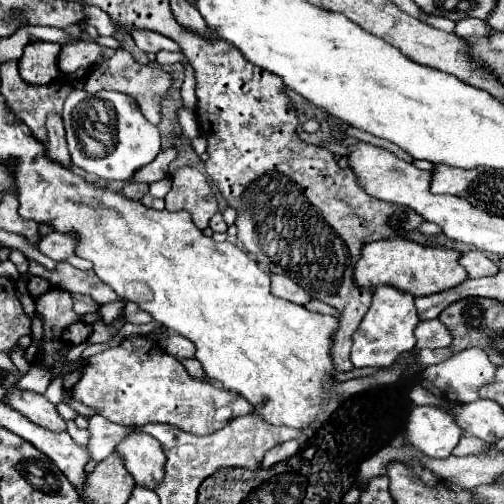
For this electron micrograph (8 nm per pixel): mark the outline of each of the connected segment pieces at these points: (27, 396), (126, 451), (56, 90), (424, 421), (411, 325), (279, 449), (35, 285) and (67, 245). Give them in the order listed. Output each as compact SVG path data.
M17 386L9 392L7 402L13 410L21 412L23 416L27 416L31 422L49 428L51 432L63 432L67 430L67 422L65 418L59 416L55 404L51 404L43 394L35 394L35 392L23 392Z
M149 434L127 436L115 452L121 452L125 468L133 474L137 486L155 490L165 476L165 452L161 444Z
M3 62L1 64L1 94L5 96L7 104L11 106L11 110L17 114L17 118L21 118L31 132L35 134L37 140L41 140L43 144L47 144L47 130L45 130L45 118L49 112L59 112L63 110L63 102L67 98L71 90L71 82L69 80L61 80L61 82L51 82L45 86L33 86L27 84L21 76L19 76L19 68L17 62Z
M417 406L409 414L405 440L429 458L449 458L461 438L461 428L441 408Z
M389 284L377 286L373 294L373 302L363 316L359 328L353 332L353 346L351 346L351 362L355 368L367 368L367 366L391 366L396 361L396 355L411 351L416 344L414 330L419 323L417 308L415 308L415 296L409 296L409 292L401 292L399 288L393 288Z
M291 440L291 442L283 442L283 444L279 444L279 446L273 446L273 448L265 454L265 458L263 458L263 462L261 462L261 468L271 468L273 464L295 456L297 452L299 452L297 440Z
M35 276L29 278L29 292L31 292L33 298L37 298L37 296L49 292L49 290L51 290L51 284L47 280L41 280L41 278L35 278Z
M49 232L47 236L43 236L39 240L37 248L39 248L39 252L53 258L55 262L65 262L75 252L75 238L71 234Z

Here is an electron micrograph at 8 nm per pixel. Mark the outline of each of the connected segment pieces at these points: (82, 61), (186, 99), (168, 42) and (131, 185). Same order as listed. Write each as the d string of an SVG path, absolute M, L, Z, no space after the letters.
M73 42L73 44L65 44L61 48L61 54L59 54L59 68L65 76L73 74L75 70L79 68L91 68L91 66L97 66L105 60L109 60L111 56L115 54L113 48L107 48L107 46L101 46L97 42Z
M183 58L181 60L181 64L183 64L185 69L185 79L183 85L181 87L181 96L183 100L183 106L189 110L194 111L196 106L196 95L195 95L195 85L196 80L194 77L194 70L187 58Z
M131 30L131 36L135 40L135 44L143 50L143 52L161 52L161 50L167 50L167 52L181 52L181 48L167 36L159 34L159 32L151 32L151 30Z
M127 182L121 190L127 198L131 200L141 200L149 192L149 184L137 184L137 182Z

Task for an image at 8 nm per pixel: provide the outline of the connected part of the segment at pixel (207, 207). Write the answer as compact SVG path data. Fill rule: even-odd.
M183 166L171 172L171 190L165 196L167 210L187 210L199 230L209 226L211 216L217 212L217 198L209 188L201 172L191 166Z

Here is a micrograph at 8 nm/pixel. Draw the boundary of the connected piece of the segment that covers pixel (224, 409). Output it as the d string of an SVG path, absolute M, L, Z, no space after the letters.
M133 336L117 348L109 348L101 354L91 356L81 380L73 388L73 398L91 408L97 408L99 414L103 414L105 418L121 426L141 426L149 422L173 424L173 426L179 426L181 430L187 430L191 434L201 434L201 436L223 428L225 422L237 416L245 416L253 412L253 404L249 404L243 396L237 396L235 392L229 392L225 388L217 388L215 384L209 384L205 380L191 378L177 358L167 356L161 348L155 346L153 340L145 336Z

